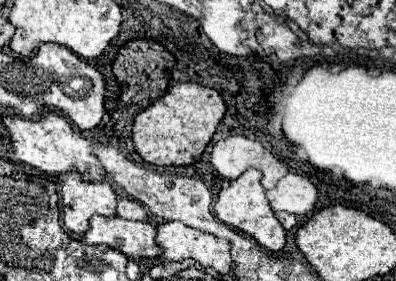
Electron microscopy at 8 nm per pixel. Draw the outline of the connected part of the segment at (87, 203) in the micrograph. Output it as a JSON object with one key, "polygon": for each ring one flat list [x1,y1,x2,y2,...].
{"polygon":[[79,173,61,175,61,199,63,223,73,235,83,235,93,215,111,217,117,205,117,195,107,181,83,181]]}

